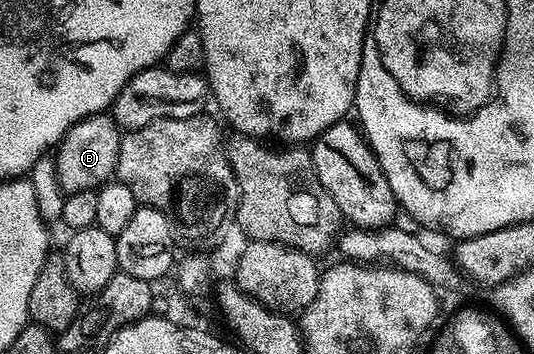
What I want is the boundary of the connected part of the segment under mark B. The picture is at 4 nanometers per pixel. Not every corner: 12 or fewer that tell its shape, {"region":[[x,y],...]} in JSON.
{"region":[[97,113],[62,136],[53,154],[63,194],[115,176],[124,133]]}

